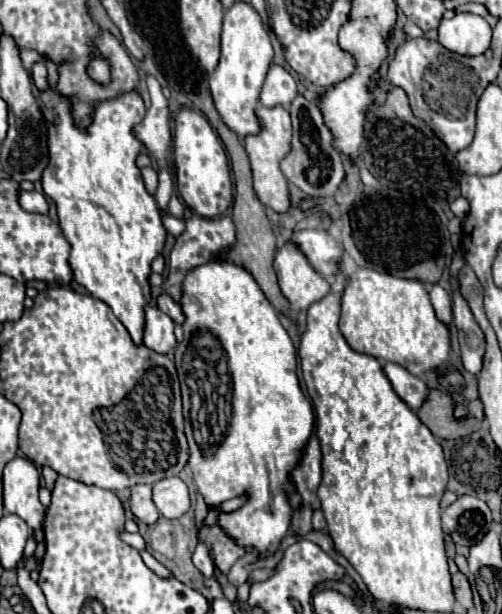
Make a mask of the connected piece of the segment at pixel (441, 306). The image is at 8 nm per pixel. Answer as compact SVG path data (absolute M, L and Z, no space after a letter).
M432 285L430 301L432 301L432 307L436 311L436 317L444 325L450 325L452 323L452 297L450 297L450 293L440 285Z

